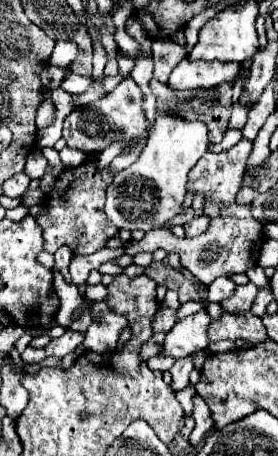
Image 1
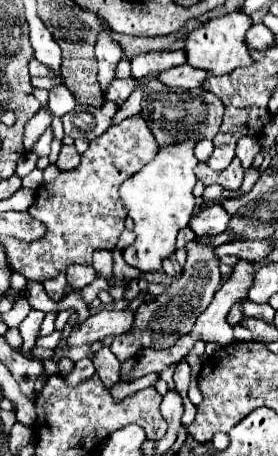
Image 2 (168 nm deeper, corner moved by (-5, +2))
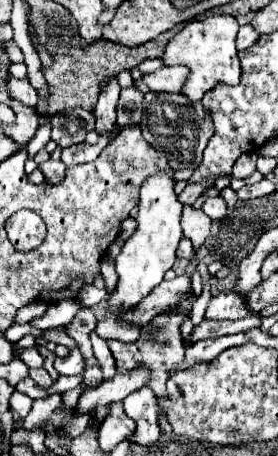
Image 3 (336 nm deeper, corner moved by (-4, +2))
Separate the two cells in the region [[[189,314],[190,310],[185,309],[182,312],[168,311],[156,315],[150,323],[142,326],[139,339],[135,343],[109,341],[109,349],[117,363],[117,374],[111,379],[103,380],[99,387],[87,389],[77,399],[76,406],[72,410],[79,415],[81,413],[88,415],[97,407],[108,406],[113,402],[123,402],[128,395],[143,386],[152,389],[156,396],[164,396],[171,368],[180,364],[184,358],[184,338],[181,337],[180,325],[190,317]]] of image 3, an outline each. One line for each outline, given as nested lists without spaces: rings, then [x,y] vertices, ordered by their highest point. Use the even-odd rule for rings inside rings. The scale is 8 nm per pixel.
[[[185,309],[182,312],[168,311],[156,315],[150,323],[142,326],[139,339],[135,343],[123,343],[117,340],[109,341],[109,349],[117,363],[117,374],[124,374],[139,368],[148,369],[150,375],[144,386],[152,389],[156,396],[164,396],[171,368],[180,364],[184,358],[184,338],[181,337],[180,325],[190,317],[189,314],[190,310]]]
[[[144,368],[116,374],[111,379],[103,380],[99,387],[87,389],[77,399],[76,406],[72,410],[79,415],[81,413],[88,415],[97,407],[123,402],[128,395],[144,386],[149,375],[149,370]]]

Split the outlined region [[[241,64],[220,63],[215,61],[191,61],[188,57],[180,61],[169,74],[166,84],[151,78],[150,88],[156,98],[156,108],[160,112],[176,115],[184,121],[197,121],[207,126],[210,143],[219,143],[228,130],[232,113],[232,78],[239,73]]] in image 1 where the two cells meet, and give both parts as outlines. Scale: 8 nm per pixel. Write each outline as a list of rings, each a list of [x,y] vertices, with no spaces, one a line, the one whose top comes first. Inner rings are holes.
[[[186,57],[169,74],[166,84],[172,90],[211,89],[219,84],[231,82],[241,67],[241,64],[215,61],[193,62]]]
[[[151,78],[150,88],[156,98],[156,108],[160,112],[176,115],[184,121],[201,122],[207,126],[210,143],[222,141],[224,133],[228,130],[228,121],[233,107],[231,102],[233,89],[230,82],[219,84],[211,89],[172,90],[167,84],[161,84],[157,78]]]

